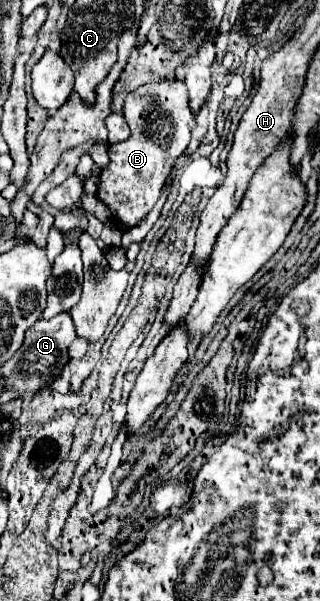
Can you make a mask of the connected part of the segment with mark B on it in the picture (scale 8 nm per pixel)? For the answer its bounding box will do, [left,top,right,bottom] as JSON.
[98,79,196,229]

